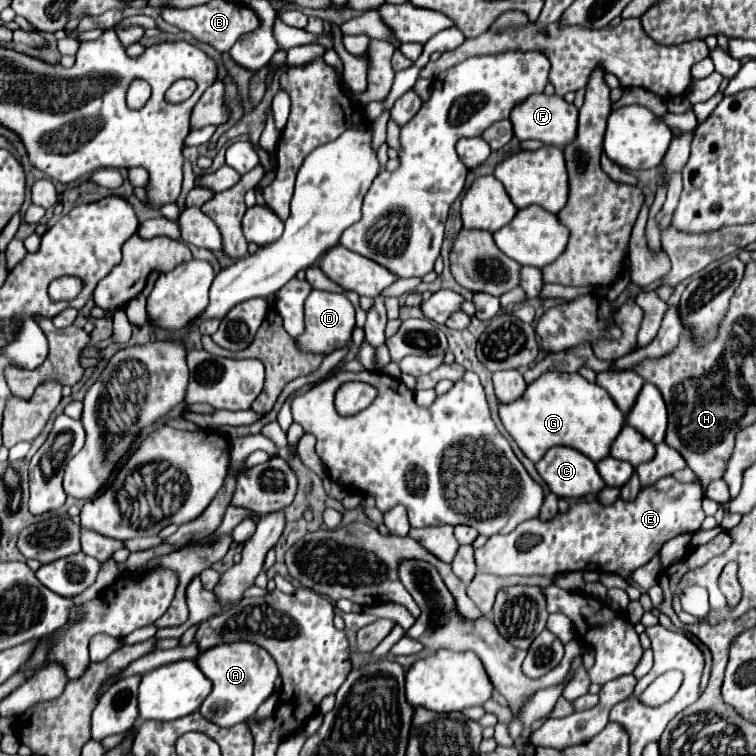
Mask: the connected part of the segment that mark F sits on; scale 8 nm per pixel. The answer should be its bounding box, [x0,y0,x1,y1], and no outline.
[509,93,577,147]

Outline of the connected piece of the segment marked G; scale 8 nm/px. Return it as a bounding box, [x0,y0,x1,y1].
[499,373,623,463]

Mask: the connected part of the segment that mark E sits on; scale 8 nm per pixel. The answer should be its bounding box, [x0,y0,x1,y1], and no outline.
[475,477,705,579]

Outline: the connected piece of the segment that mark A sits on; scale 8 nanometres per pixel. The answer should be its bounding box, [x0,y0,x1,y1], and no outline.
[195,643,279,727]

